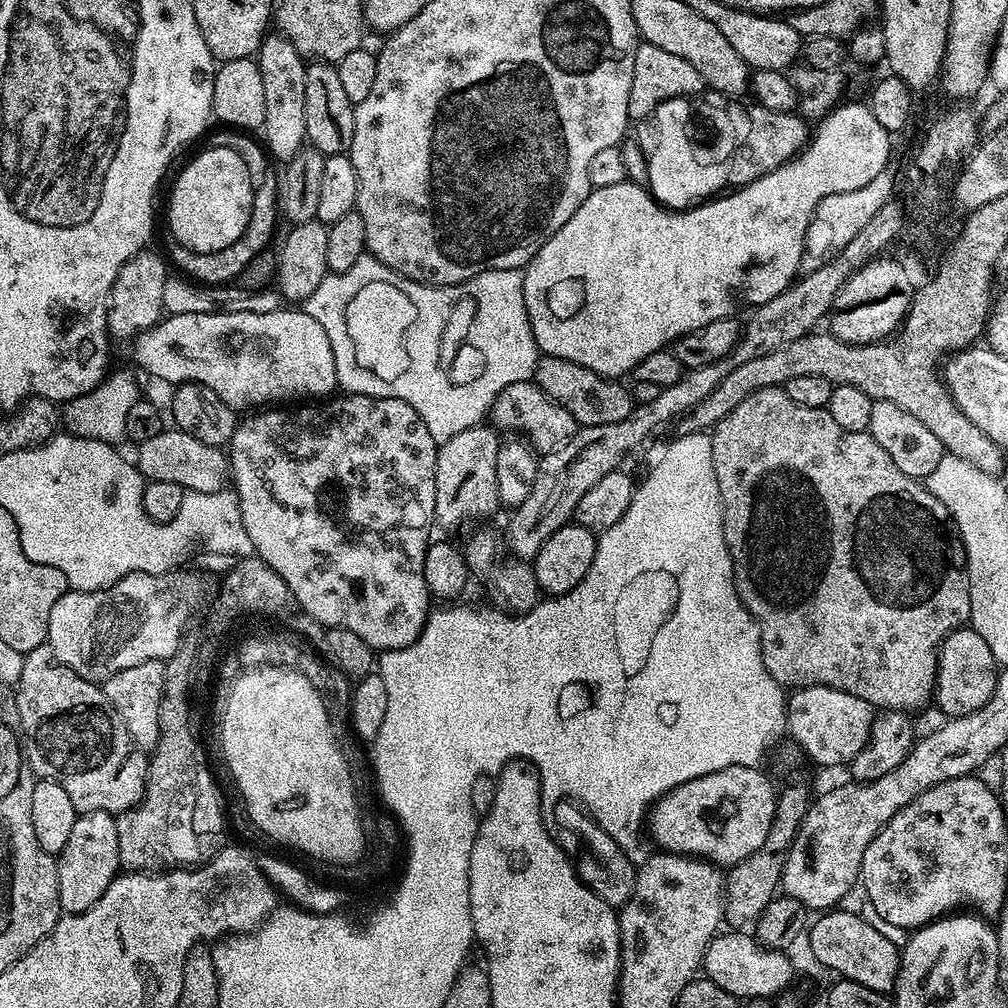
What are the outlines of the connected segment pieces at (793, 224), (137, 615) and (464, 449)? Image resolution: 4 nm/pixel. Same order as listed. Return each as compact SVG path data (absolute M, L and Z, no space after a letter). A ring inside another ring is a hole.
M849 102L840 103L833 112L829 112L823 120L819 121L815 125L814 131L811 133L810 139L807 144L804 145L802 151L799 152L793 158L789 160L788 163L778 166L778 170L774 170L770 174L766 174L762 178L758 178L754 182L737 187L735 190L729 191L727 194L721 195L719 198L709 199L707 202L702 204L697 204L687 210L669 210L656 203L652 199L647 187L634 184L631 182L625 182L623 184L615 184L614 186L606 186L605 188L598 188L589 192L588 196L582 202L582 206L578 206L578 210L571 216L566 222L566 226L562 226L557 230L554 235L547 242L540 247L538 251L534 254L534 258L528 263L528 265L523 269L524 274L524 297L526 298L526 314L530 318L530 326L532 327L532 333L534 334L534 342L539 346L541 353L545 356L553 356L554 358L562 358L563 360L569 360L574 362L578 366L586 366L586 370L594 370L599 376L607 376L609 378L624 378L624 375L631 373L638 366L638 362L642 362L642 358L650 358L650 354L655 352L663 352L669 347L674 341L676 341L679 336L685 336L690 334L690 330L698 330L702 326L706 326L710 322L715 320L721 320L727 316L732 316L735 313L735 308L747 309L749 306L755 306L758 304L765 304L770 302L770 298L774 298L778 294L782 294L782 290L786 290L791 286L792 281L797 279L798 273L801 271L800 263L804 257L804 243L806 242L806 230L810 226L812 221L812 215L814 210L822 198L826 198L830 194L846 194L850 190L859 190L861 186L866 186L866 182L874 182L874 177L877 174L882 174L882 170L889 167L890 161L888 159L892 156L892 140L893 137L886 130L882 130L882 125L880 125L874 118L874 114L868 109L867 103L860 102L860 104L848 104Z
M173 570L165 575L135 572L124 576L114 586L97 592L64 592L54 610L50 610L50 626L46 643L52 647L58 662L65 664L74 674L93 682L110 679L118 670L138 666L138 662L159 660L166 662L180 649L185 639L184 627L200 600L200 580L188 572Z
M477 426L470 430L462 430L462 434L454 434L454 438L450 438L444 444L439 445L436 450L436 473L434 474L434 490L436 491L436 497L434 498L434 510L436 511L435 523L440 524L444 528L464 528L467 524L475 525L477 522L484 522L487 516L492 516L496 512L496 508L501 507L500 499L498 498L498 466L496 465L496 459L498 458L498 450L502 443L501 437L496 437L497 433L493 431L491 427L484 428L485 426Z

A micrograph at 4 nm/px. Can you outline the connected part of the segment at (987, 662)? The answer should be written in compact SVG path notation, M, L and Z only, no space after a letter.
M971 626L955 628L940 643L936 658L934 704L937 704L945 712L943 715L948 718L974 714L974 710L990 702L990 694L994 694L997 675L998 663L986 646L985 639Z

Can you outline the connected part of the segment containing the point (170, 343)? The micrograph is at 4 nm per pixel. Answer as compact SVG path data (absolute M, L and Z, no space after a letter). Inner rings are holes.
M288 306L281 307L279 310L270 313L232 313L227 312L225 310L213 311L208 313L196 313L191 312L189 314L178 314L178 315L167 315L164 319L161 319L159 323L157 323L154 327L148 328L146 331L140 333L139 336L135 337L134 343L131 345L132 348L132 356L137 360L138 363L141 364L142 367L145 368L146 371L149 372L152 376L157 376L160 380L165 380L166 383L172 384L171 386L179 386L182 384L205 384L207 388L210 390L214 390L214 394L218 394L218 398L222 398L222 402L226 402L231 406L234 410L241 410L240 408L248 408L244 410L256 410L261 406L272 406L277 402L284 402L280 400L296 400L292 402L304 402L307 396L316 396L312 398L328 398L333 395L337 391L338 385L336 383L336 363L334 362L334 350L330 350L330 338L326 338L326 330L322 330L322 326L319 322L314 322L314 318L310 318L310 314L303 310L297 310L297 312L291 312Z

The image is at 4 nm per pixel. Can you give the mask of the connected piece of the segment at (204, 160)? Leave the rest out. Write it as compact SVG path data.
M209 146L200 152L180 172L176 185L172 188L172 197L168 200L168 228L172 231L172 240L202 254L214 254L218 250L226 250L226 246L234 246L238 238L246 230L250 222L250 210L254 202L255 187L250 178L250 170L246 170L246 162L232 148Z

